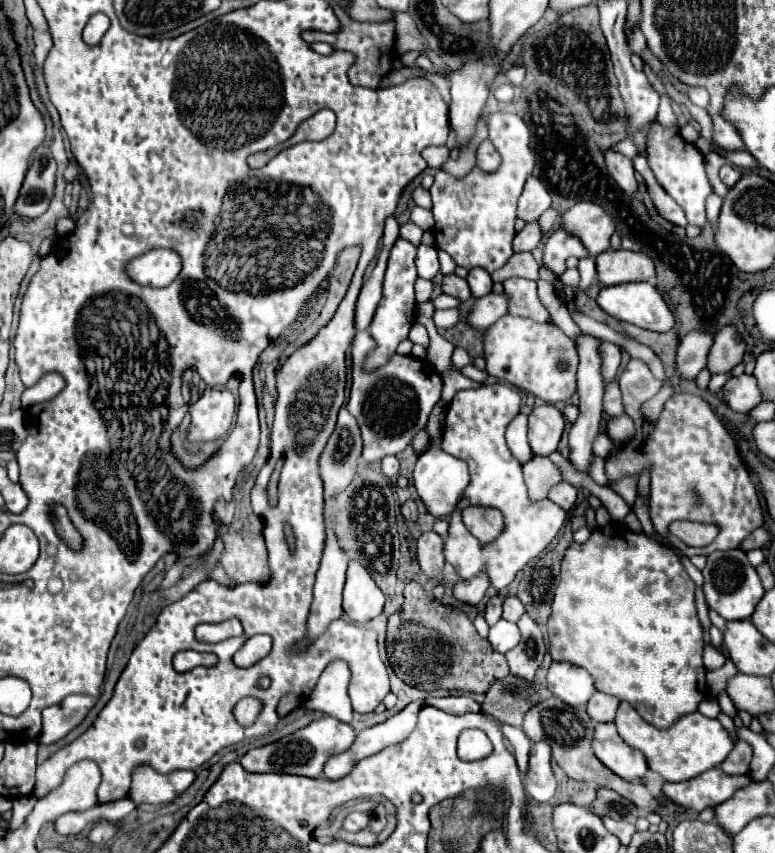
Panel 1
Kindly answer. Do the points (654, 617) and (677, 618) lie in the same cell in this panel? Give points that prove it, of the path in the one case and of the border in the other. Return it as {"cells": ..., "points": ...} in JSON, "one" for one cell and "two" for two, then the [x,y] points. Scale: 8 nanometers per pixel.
{"cells":"one","points":[[666,621]]}

